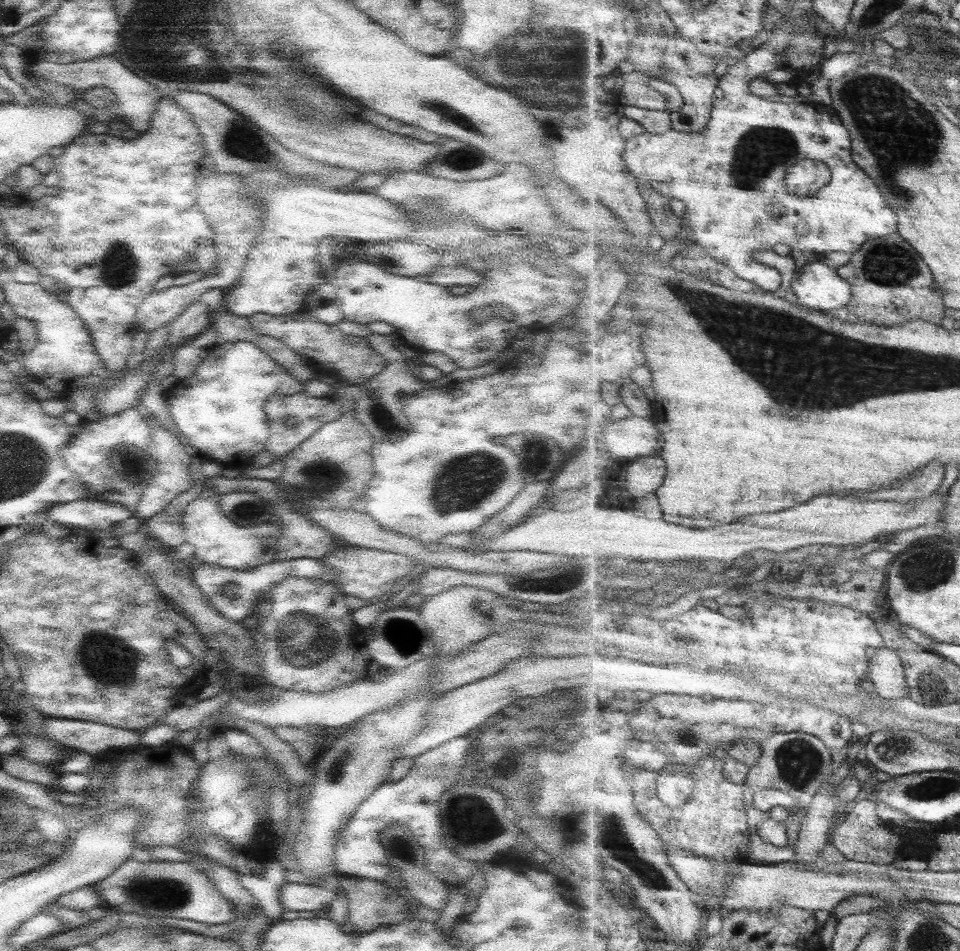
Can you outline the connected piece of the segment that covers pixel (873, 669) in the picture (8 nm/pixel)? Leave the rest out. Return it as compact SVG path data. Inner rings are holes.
M878 648L877 653L870 658L870 672L868 679L875 684L877 696L890 700L911 696L906 666L895 650Z

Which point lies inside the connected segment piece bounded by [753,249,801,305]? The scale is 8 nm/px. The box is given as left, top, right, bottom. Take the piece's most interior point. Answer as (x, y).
(786, 265)

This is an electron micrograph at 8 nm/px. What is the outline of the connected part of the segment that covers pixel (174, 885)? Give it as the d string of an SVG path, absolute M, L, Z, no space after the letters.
M131 856L114 873L94 886L102 897L102 903L108 909L120 908L122 913L134 912L144 916L180 918L212 925L224 924L223 922L236 919L232 901L228 901L214 887L214 883L210 881L210 877L206 873L202 872L202 869L198 869L198 866L192 865L190 862L140 862Z

